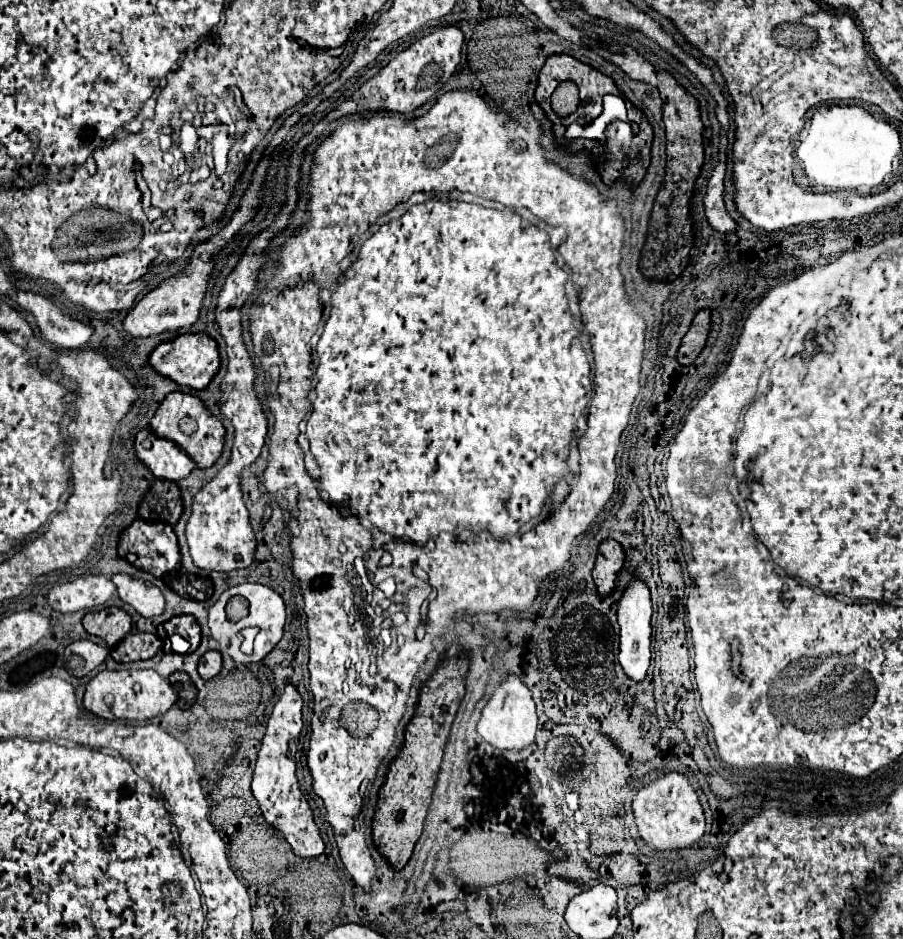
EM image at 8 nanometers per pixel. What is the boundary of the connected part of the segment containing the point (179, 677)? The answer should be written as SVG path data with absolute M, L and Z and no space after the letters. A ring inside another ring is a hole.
M173 673L169 677L169 681L177 687L177 695L179 695L177 705L181 709L191 709L193 703L195 703L195 699L197 699L197 689L195 689L193 681L189 679L189 675L187 673Z

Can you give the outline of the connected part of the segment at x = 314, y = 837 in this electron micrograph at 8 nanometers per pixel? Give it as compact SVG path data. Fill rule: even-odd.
M285 687L283 697L275 705L273 715L269 717L269 723L267 723L267 733L257 755L251 789L253 789L255 799L259 801L263 817L267 819L267 823L271 823L275 829L283 833L293 853L297 857L319 857L325 849L325 843L313 821L313 811L309 809L307 799L301 795L299 781L295 775L295 753L291 749L293 741L299 737L301 727L303 727L301 707L303 707L303 699L297 693L297 689Z

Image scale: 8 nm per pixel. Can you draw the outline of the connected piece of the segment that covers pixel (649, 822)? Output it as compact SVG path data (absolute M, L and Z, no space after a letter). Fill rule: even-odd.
M667 773L661 779L641 787L633 797L633 813L639 827L639 835L657 851L673 851L697 843L705 833L705 817L699 797L691 781L683 773Z

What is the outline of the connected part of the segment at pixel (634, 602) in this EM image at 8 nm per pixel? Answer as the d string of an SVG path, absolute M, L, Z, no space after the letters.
M635 577L629 581L627 589L623 591L619 603L617 603L617 621L621 627L621 645L619 645L619 663L623 671L633 681L643 681L649 669L651 661L651 595L649 587L643 579Z

